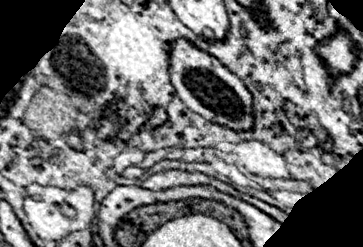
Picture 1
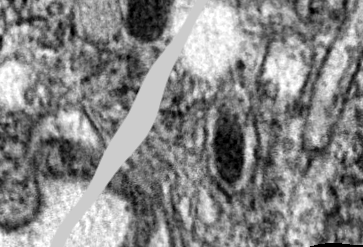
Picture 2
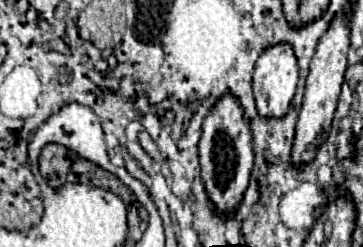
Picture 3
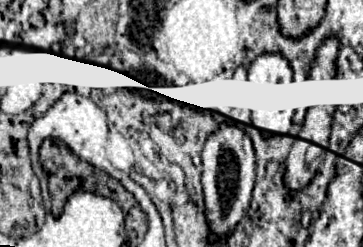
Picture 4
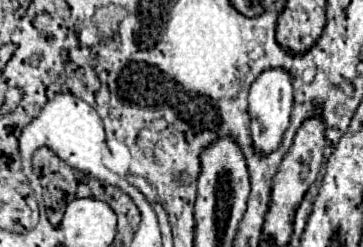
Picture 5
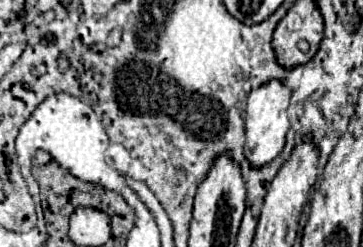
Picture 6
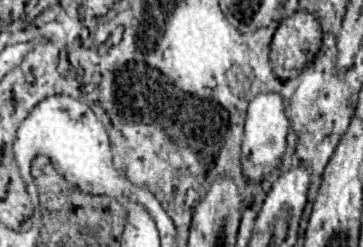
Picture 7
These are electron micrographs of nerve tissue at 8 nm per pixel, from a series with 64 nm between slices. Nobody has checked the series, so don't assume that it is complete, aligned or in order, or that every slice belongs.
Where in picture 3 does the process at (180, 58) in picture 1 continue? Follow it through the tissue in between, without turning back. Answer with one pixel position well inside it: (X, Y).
(226, 149)

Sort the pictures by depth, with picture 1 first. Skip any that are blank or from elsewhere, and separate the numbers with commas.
1, 2, 3, 4, 5, 6, 7

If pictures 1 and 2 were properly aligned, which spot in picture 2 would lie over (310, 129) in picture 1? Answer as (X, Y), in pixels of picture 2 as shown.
(273, 229)

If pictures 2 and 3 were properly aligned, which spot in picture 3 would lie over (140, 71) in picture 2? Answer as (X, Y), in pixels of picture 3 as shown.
(149, 76)

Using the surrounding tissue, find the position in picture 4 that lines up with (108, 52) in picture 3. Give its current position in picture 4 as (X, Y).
(102, 53)

